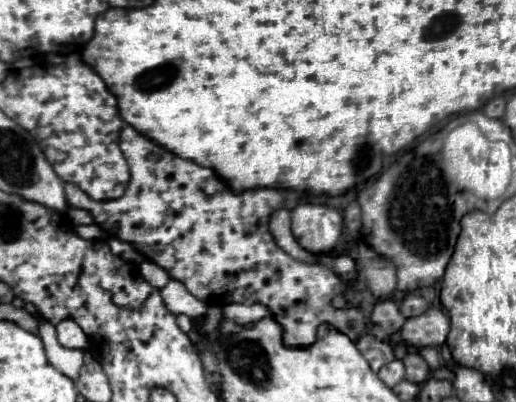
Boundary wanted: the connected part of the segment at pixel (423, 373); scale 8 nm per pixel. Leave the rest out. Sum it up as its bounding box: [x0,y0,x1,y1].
[403,354,431,384]

